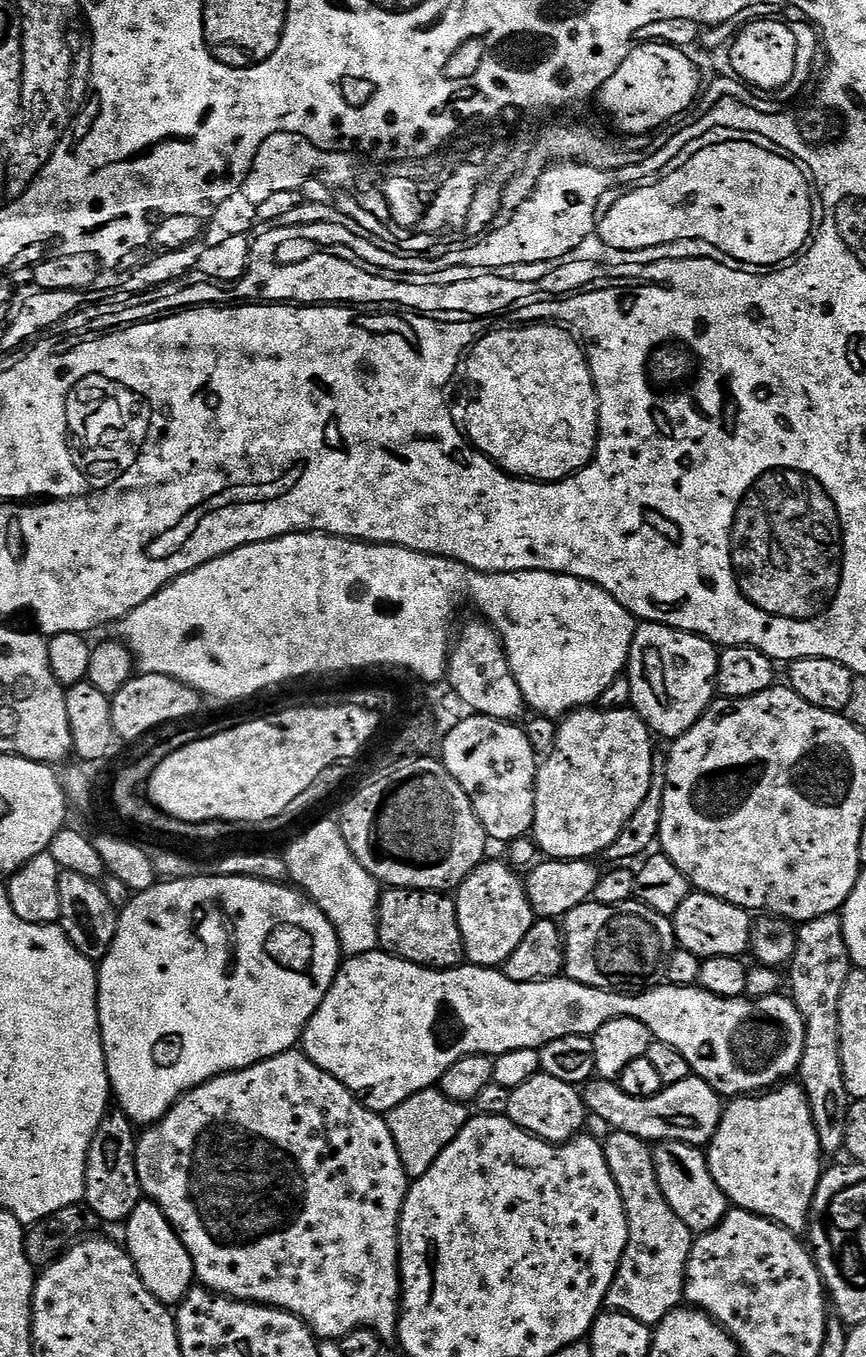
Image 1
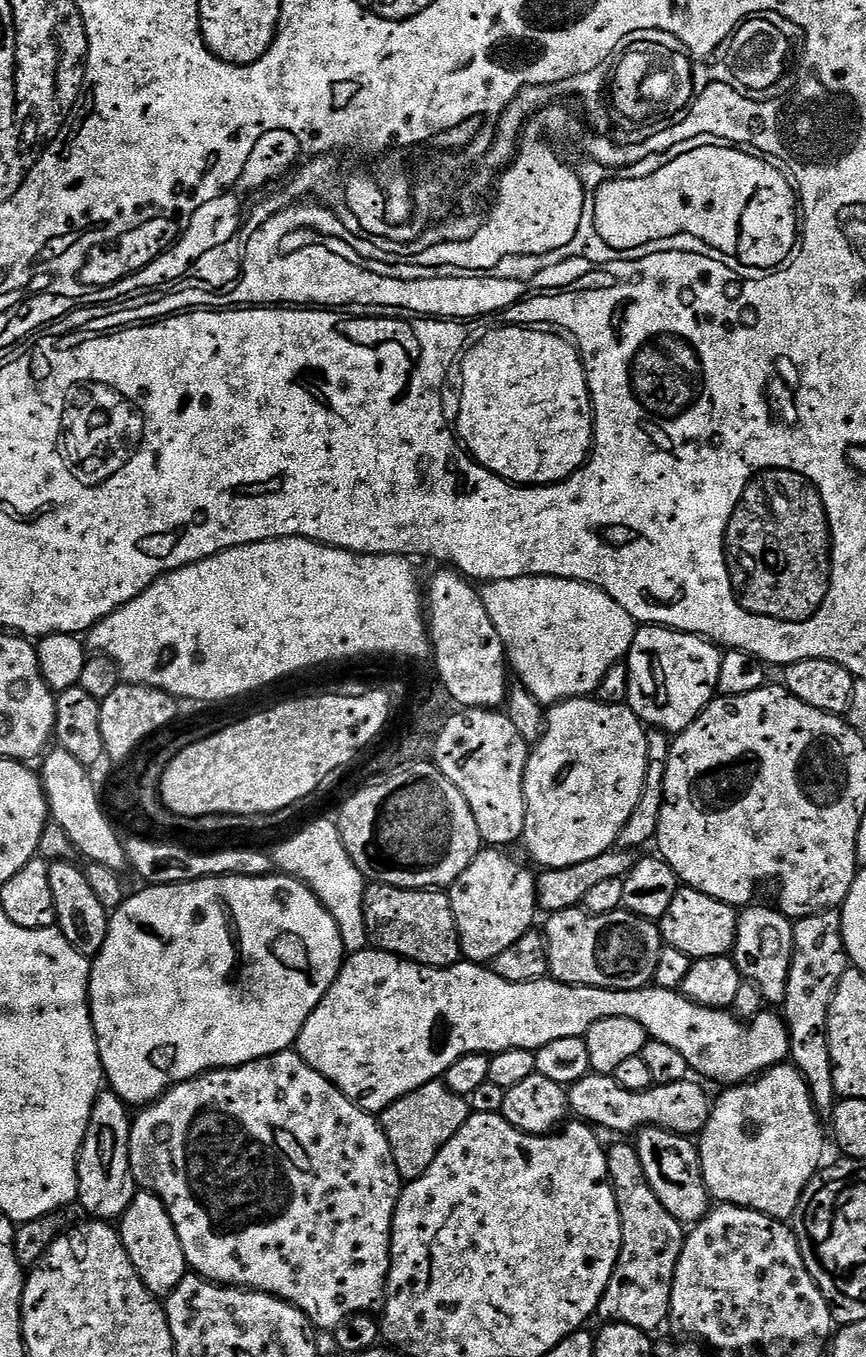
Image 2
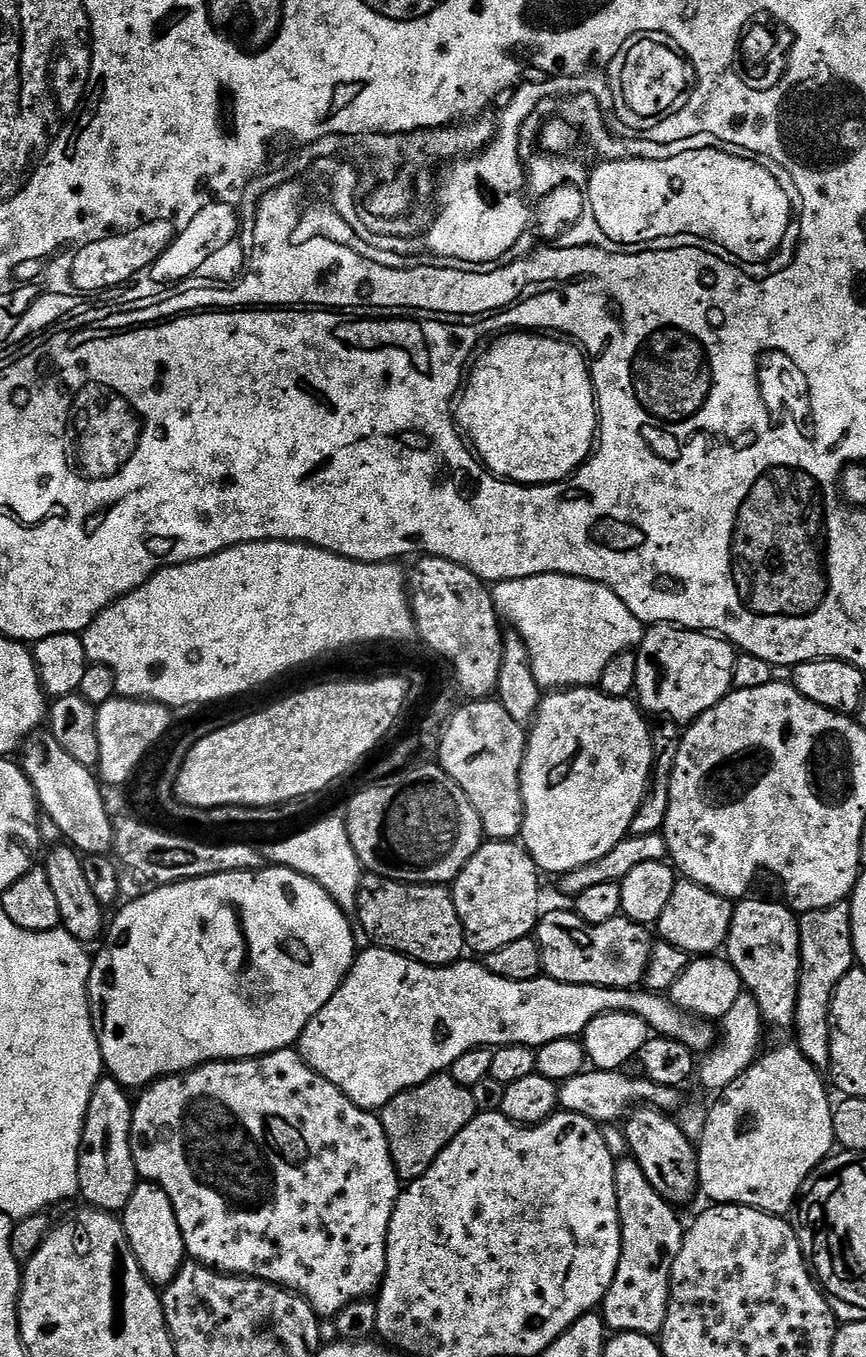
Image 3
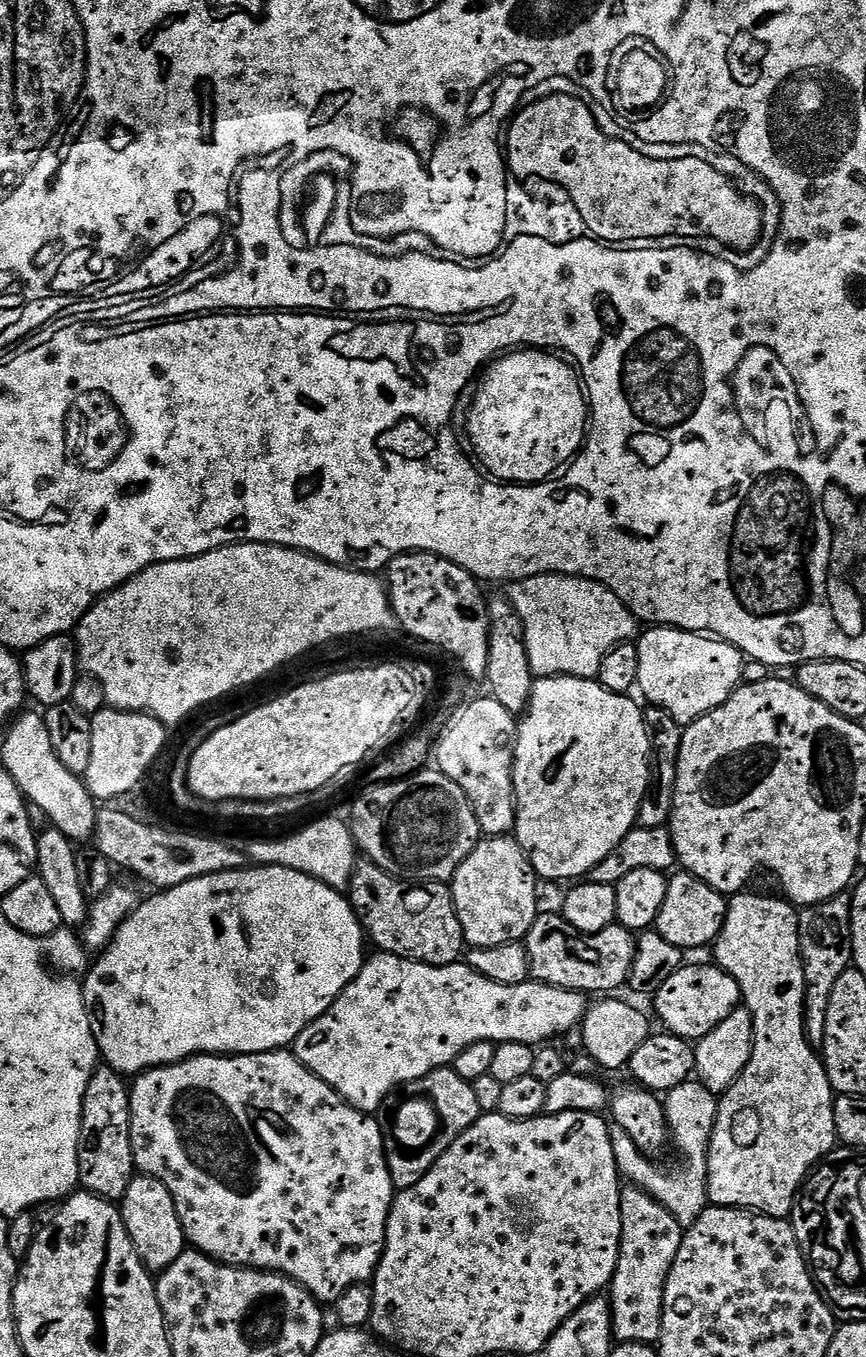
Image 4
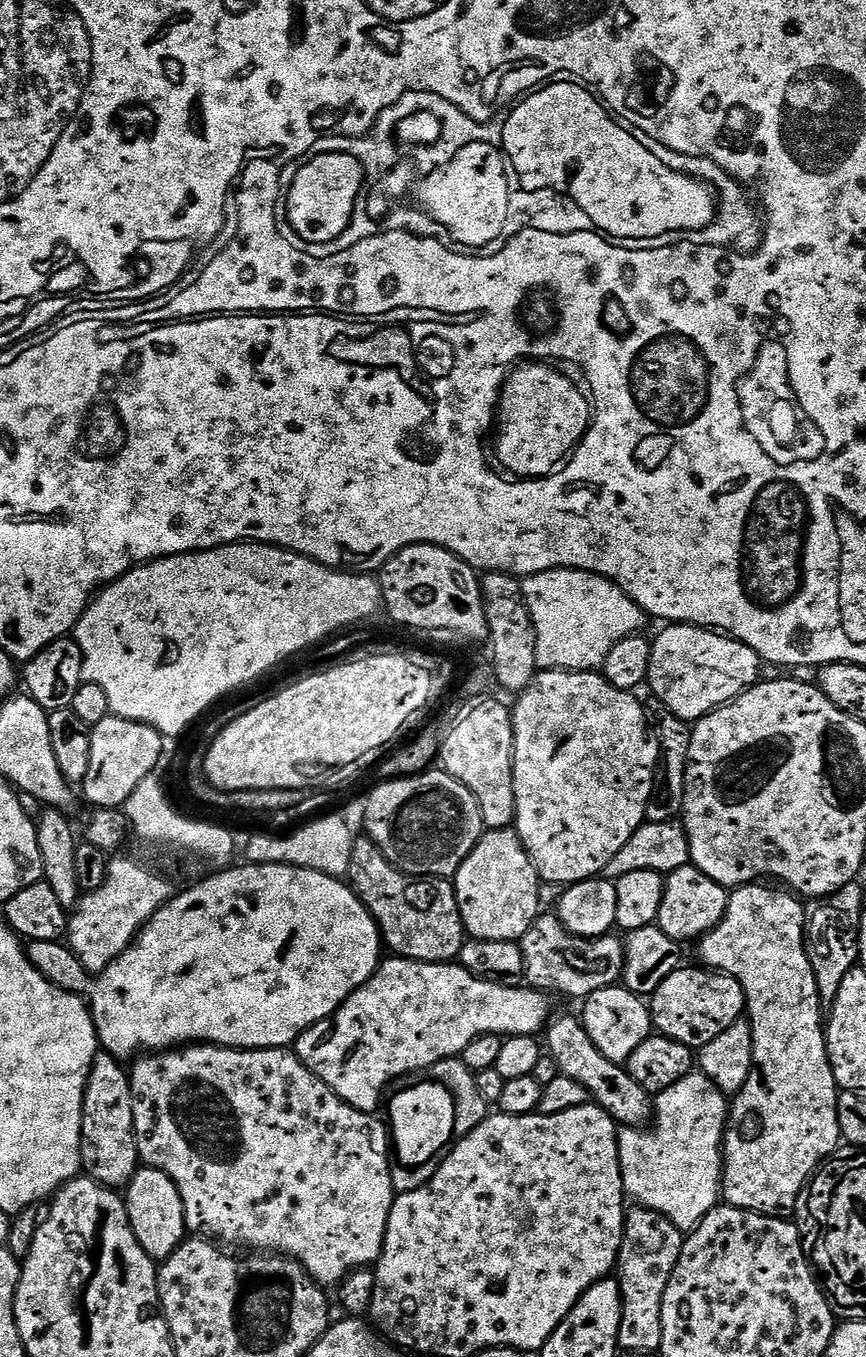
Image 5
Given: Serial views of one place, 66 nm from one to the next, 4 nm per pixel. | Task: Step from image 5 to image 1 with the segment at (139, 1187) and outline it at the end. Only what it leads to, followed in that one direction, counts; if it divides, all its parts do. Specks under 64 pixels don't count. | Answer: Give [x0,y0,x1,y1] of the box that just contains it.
[123,1199,196,1305]

